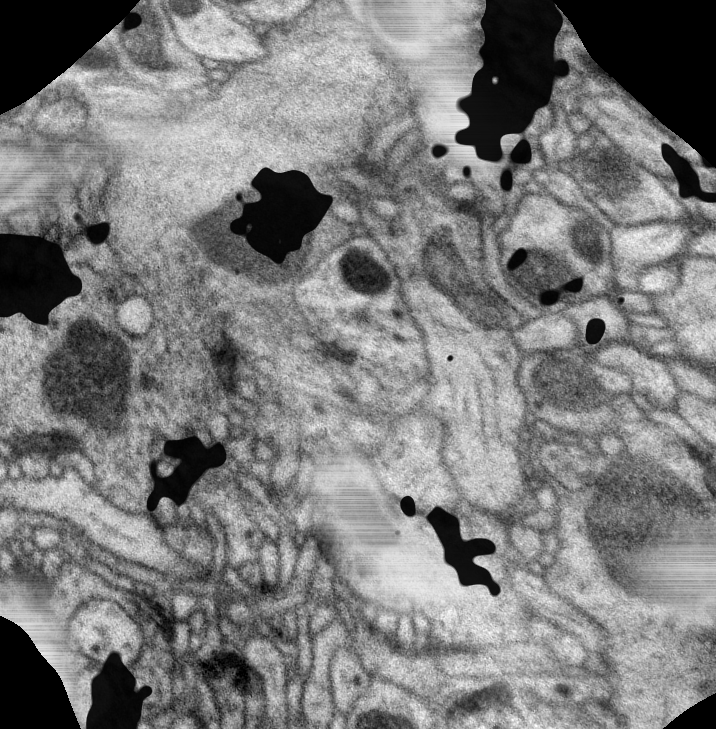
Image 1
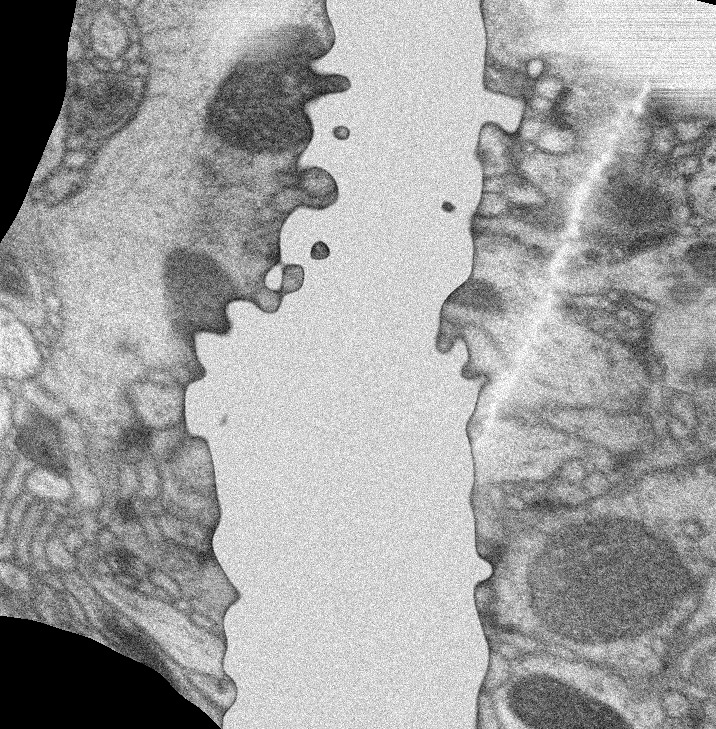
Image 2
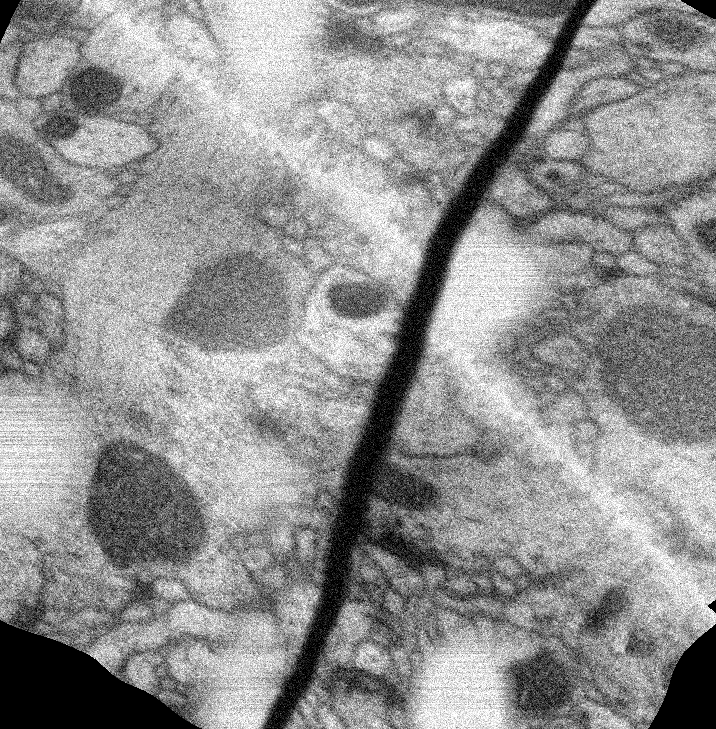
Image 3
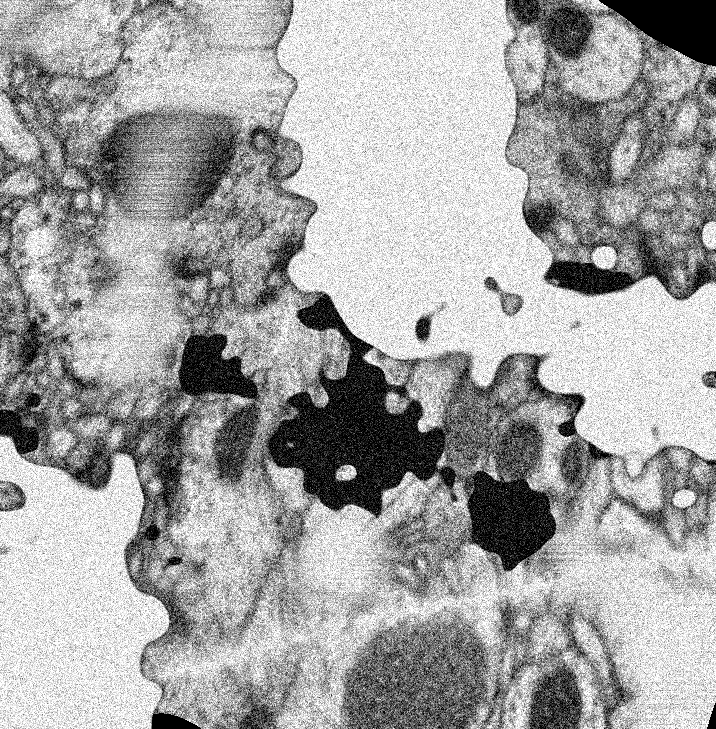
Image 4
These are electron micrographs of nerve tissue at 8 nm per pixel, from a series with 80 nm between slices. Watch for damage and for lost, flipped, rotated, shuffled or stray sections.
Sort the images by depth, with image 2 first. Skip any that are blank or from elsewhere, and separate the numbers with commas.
2, 4, 3, 1

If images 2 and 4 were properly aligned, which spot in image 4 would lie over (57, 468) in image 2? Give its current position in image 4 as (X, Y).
(600, 164)

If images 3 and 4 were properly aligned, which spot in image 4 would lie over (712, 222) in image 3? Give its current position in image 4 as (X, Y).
(573, 700)

